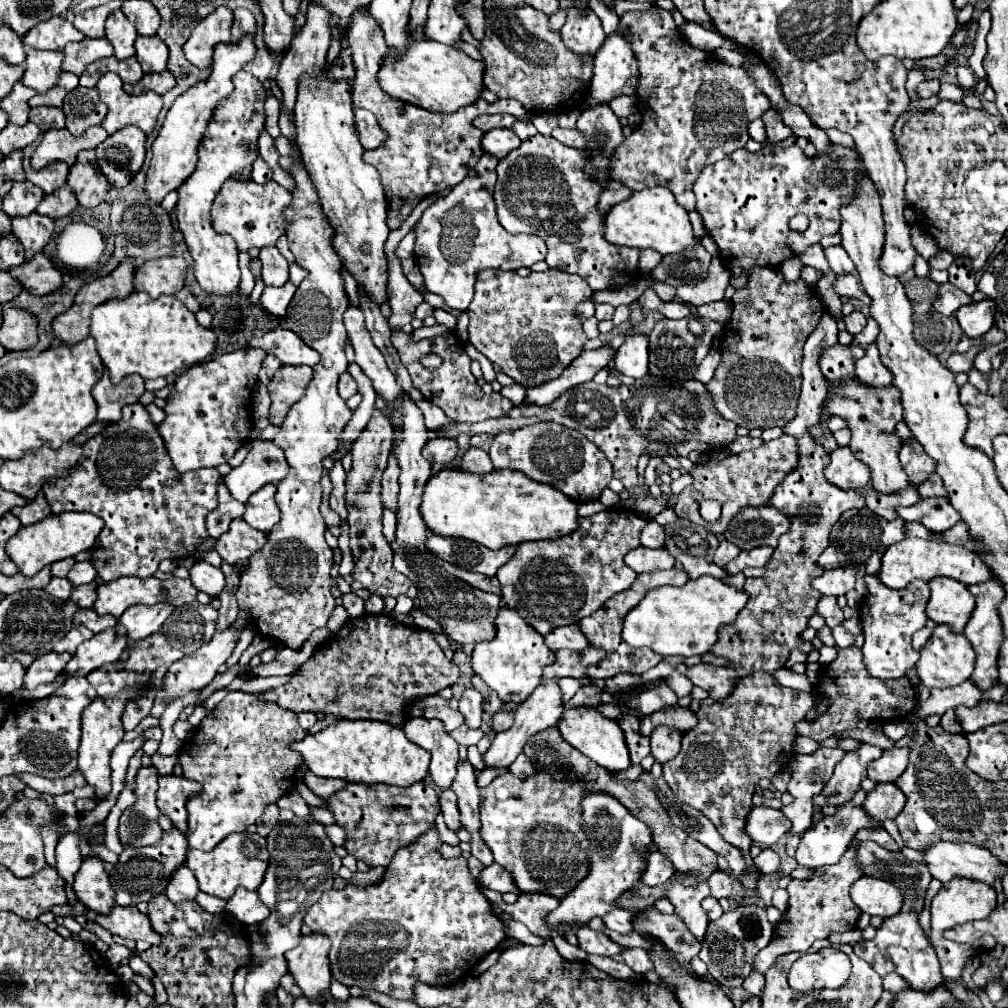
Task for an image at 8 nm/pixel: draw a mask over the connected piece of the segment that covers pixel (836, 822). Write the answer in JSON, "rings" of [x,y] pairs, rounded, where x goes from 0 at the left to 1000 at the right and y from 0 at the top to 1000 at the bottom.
{"rings":[[[836,797],[830,801],[830,807],[824,811],[818,811],[814,814],[811,814],[797,830],[795,836],[791,840],[791,856],[797,860],[818,860],[818,858],[826,858],[834,852],[834,848],[840,844],[844,832],[848,830],[848,826],[856,820],[868,820],[870,816],[866,816],[866,813],[856,805],[856,801],[848,801],[846,797]]]}

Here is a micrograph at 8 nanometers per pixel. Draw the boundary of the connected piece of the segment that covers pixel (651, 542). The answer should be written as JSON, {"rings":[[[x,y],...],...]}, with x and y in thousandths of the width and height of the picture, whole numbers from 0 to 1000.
{"rings":[[[644,517],[642,523],[636,527],[636,541],[642,545],[658,545],[660,543],[658,523]]]}

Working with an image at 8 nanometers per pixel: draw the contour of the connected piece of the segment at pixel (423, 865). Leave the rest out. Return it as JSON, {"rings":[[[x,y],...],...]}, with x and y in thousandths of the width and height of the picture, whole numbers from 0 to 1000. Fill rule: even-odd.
{"rings":[[[428,820],[428,824],[422,824],[408,840],[398,840],[392,846],[392,852],[384,860],[384,868],[378,876],[366,878],[366,880],[354,880],[344,878],[338,884],[326,882],[320,886],[320,890],[305,904],[303,918],[307,918],[309,924],[316,924],[303,928],[299,936],[285,943],[283,951],[287,957],[287,965],[301,983],[305,991],[318,993],[318,985],[326,983],[328,975],[328,963],[338,975],[346,975],[350,967],[358,961],[358,965],[372,965],[374,977],[372,981],[382,981],[384,987],[398,993],[410,993],[412,989],[412,977],[436,977],[436,973],[445,971],[445,975],[455,973],[463,967],[463,963],[473,957],[483,945],[495,939],[495,936],[501,932],[501,918],[499,914],[489,906],[487,894],[479,888],[475,878],[471,876],[469,868],[465,866],[463,854],[459,850],[453,852],[439,852],[436,846],[438,832],[434,820]]]}

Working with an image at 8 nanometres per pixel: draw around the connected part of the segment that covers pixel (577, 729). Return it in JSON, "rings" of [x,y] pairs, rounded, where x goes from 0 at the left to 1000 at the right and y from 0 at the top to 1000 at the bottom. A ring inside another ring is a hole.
{"rings":[[[574,701],[574,703],[561,705],[553,721],[559,733],[563,733],[563,737],[566,737],[572,745],[576,745],[586,755],[594,757],[598,763],[606,767],[616,767],[626,761],[626,753],[624,753],[624,745],[622,745],[620,729],[616,721],[612,719],[612,715],[596,711],[588,701]]]}

